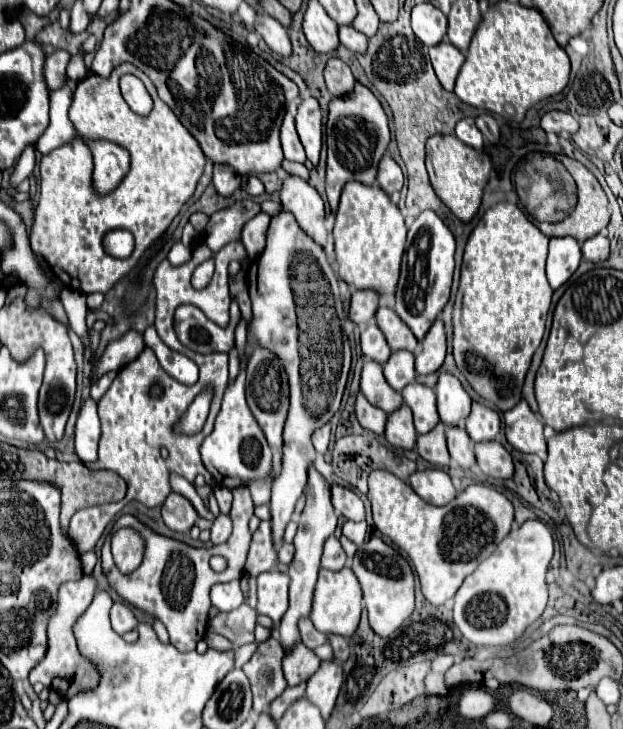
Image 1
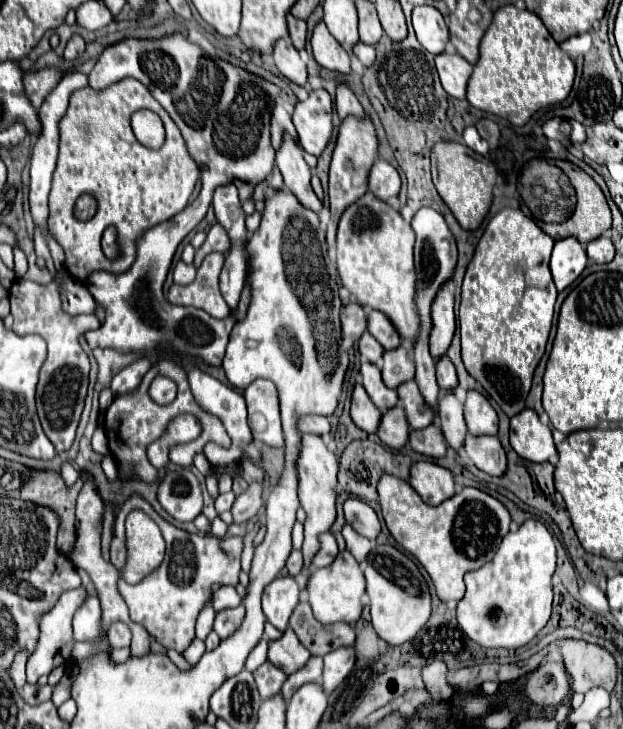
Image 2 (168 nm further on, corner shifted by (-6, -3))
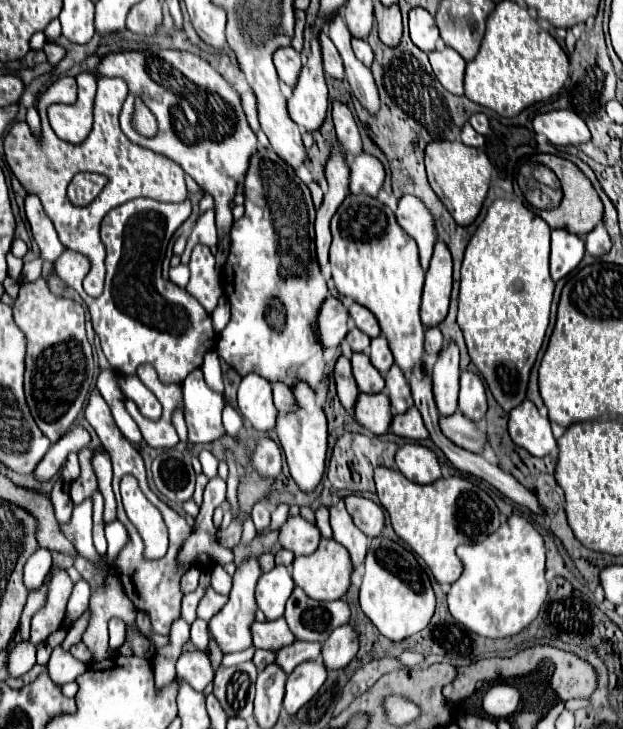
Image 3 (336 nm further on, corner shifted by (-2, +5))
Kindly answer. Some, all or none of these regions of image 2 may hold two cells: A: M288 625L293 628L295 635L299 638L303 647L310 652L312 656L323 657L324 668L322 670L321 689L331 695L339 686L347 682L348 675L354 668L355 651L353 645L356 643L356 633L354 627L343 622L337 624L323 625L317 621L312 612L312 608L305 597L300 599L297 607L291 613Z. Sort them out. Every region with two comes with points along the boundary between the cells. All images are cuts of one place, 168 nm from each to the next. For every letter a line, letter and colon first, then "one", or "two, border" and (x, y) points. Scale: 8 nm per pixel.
A: two, border (352, 647), (336, 647), (323, 657)

